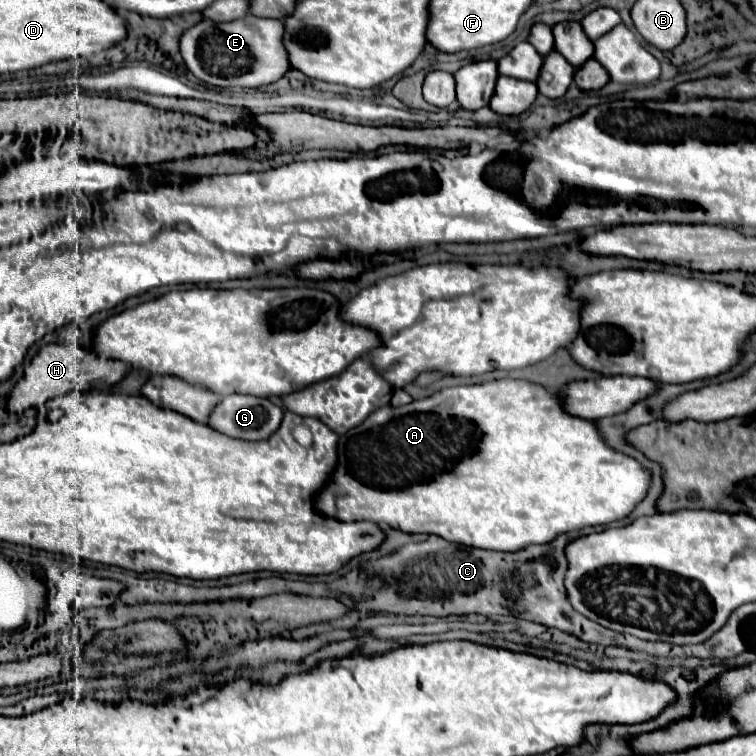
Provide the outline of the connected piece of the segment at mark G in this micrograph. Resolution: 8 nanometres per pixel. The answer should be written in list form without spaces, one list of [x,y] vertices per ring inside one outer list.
[[[231,394],[225,396],[209,414],[207,418],[207,426],[231,436],[231,438],[239,438],[239,440],[267,440],[281,424],[283,418],[283,410],[279,406],[275,406],[271,400],[259,400],[255,396],[239,396],[239,394]]]

